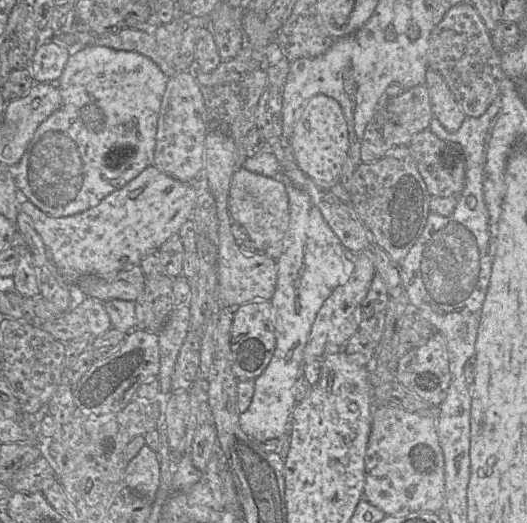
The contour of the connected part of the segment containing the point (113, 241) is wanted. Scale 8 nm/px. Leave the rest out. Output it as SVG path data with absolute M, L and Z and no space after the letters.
M153 164L124 187L104 198L96 207L67 217L54 218L44 214L17 189L19 211L23 211L30 217L34 229L45 245L50 260L68 283L76 283L79 277L87 274L112 279L118 272L139 265L148 253L159 249L170 237L178 234L188 219L192 219L197 195L198 189L195 184L176 180Z

